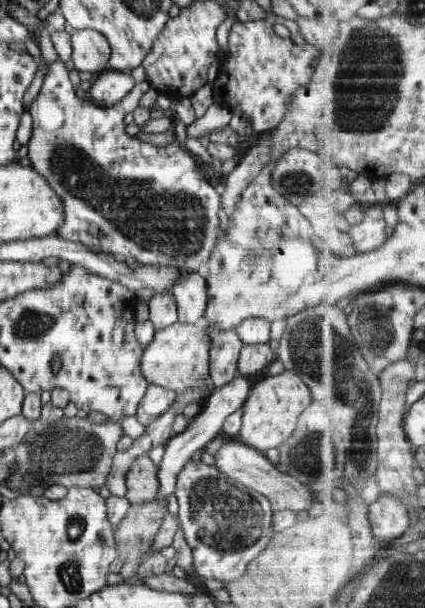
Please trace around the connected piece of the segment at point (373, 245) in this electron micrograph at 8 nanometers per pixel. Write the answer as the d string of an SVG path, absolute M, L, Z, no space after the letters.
M375 203L363 220L346 227L354 235L360 252L376 251L390 239L390 225L384 213L385 203Z

